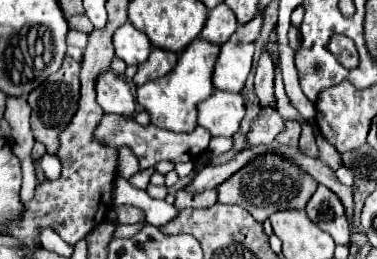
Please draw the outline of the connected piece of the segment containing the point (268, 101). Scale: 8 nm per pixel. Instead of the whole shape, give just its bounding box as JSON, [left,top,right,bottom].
[254,49,276,109]

